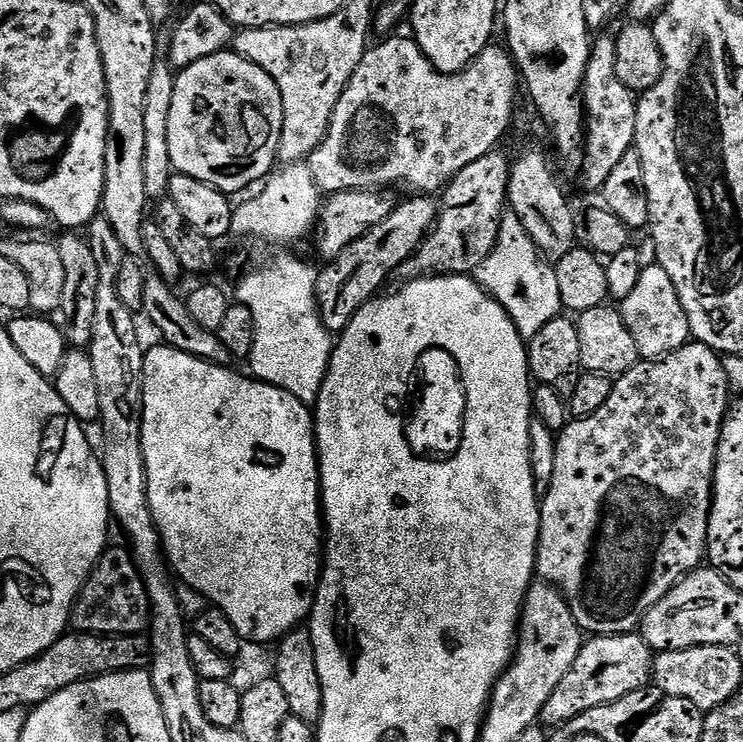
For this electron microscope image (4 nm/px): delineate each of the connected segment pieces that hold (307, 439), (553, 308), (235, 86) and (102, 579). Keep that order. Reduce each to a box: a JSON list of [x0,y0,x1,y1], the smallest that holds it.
[[142,346,326,644],[474,214,562,341],[168,50,283,194],[71,546,151,636]]

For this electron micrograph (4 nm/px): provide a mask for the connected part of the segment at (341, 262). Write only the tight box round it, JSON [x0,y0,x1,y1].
[316,194,437,332]

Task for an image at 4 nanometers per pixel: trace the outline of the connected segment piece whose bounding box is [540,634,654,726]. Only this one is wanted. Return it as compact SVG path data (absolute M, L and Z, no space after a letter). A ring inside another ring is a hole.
M638 634L585 639L580 645L578 658L574 658L574 666L566 670L566 678L562 678L554 694L550 694L550 702L546 702L540 720L545 725L559 726L578 718L578 714L586 710L594 710L594 706L609 704L626 694L637 692L652 680L653 659L652 649Z

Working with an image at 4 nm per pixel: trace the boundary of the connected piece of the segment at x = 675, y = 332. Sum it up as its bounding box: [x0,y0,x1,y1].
[618,266,690,360]

